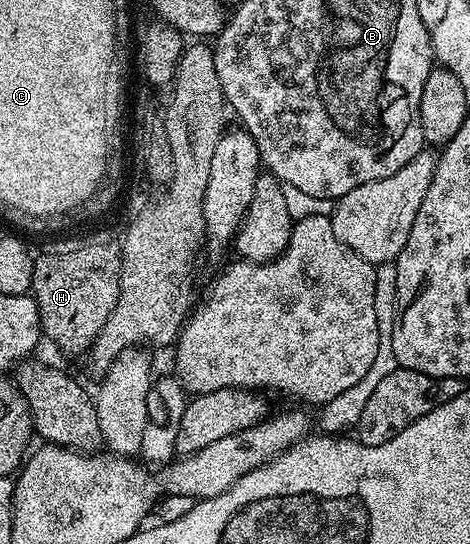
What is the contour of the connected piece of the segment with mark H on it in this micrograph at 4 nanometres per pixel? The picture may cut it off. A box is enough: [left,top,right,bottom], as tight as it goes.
[32,228,121,354]

